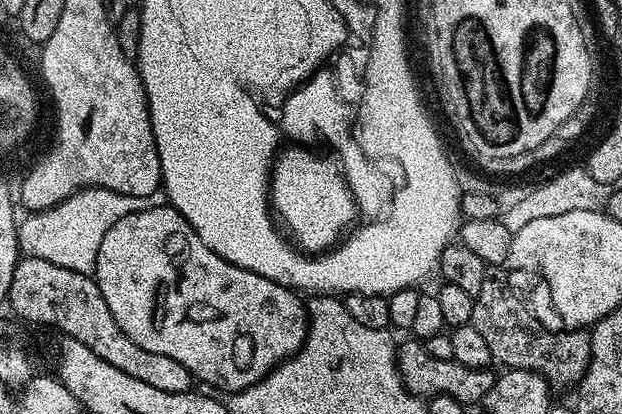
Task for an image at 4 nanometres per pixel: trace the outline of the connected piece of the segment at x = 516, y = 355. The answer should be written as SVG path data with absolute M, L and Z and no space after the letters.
M486 275L483 279L483 287L479 287L479 291L473 298L473 320L471 323L475 327L475 331L479 331L479 335L483 335L487 347L491 347L494 362L502 361L502 366L511 369L526 369L532 373L540 373L554 390L565 389L568 385L576 386L585 376L591 359L590 334L579 329L558 331L549 325L547 327L532 311L530 306L524 305L509 290L508 284L502 278L500 281L493 275Z

